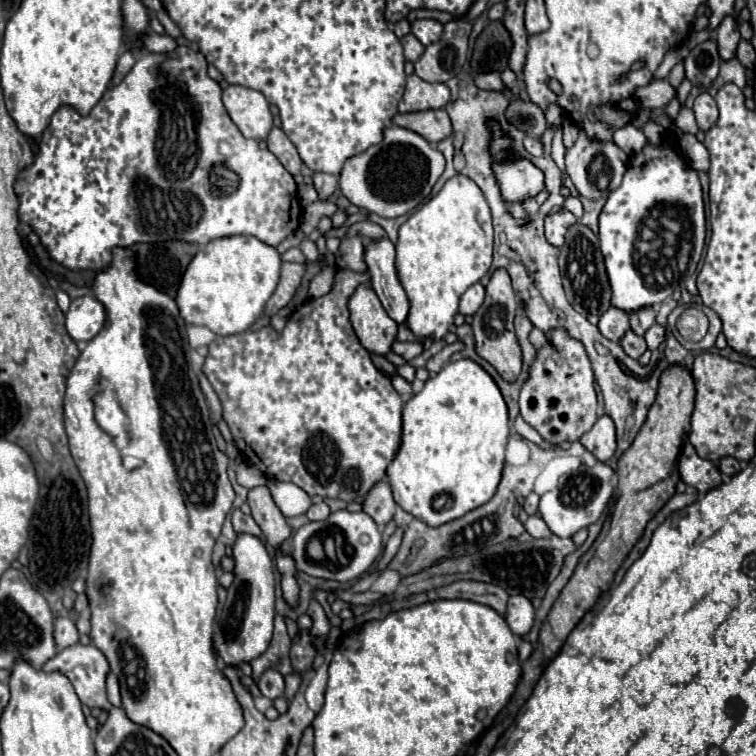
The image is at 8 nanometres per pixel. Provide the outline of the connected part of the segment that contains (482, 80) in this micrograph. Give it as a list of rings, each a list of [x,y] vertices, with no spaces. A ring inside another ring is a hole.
[[[491,71],[491,73],[479,73],[475,75],[475,85],[481,87],[481,89],[503,89],[503,83],[501,83],[501,77],[497,71]]]

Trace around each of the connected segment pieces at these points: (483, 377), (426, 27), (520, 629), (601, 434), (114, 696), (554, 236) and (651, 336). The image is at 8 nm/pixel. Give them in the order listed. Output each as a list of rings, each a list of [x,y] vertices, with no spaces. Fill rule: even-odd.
[[[471,359],[447,363],[403,409],[401,445],[387,467],[395,503],[431,527],[463,517],[493,497],[507,439],[507,405],[495,381]]]
[[[417,19],[411,23],[411,33],[423,43],[429,45],[433,41],[437,41],[443,33],[443,25],[435,19]]]
[[[515,595],[509,597],[507,603],[507,613],[505,613],[505,621],[509,625],[509,629],[515,635],[527,635],[531,625],[533,625],[533,617],[535,617],[535,609],[531,605],[529,599],[525,599],[523,595]]]
[[[603,415],[595,421],[593,429],[587,431],[581,439],[581,445],[591,451],[599,461],[609,461],[615,453],[615,425],[613,421]]]
[[[113,673],[107,677],[107,697],[115,707],[121,707],[121,695],[119,695],[119,681]]]
[[[559,211],[559,213],[549,213],[545,219],[545,237],[549,243],[555,247],[561,247],[565,241],[567,229],[575,223],[577,219],[569,211]]]
[[[653,325],[647,333],[645,333],[645,341],[647,341],[647,347],[651,349],[651,351],[655,351],[661,343],[663,343],[663,339],[665,339],[665,327],[663,325]]]

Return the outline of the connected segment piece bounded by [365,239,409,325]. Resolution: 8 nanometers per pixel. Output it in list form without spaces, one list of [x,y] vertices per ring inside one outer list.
[[[389,239],[367,241],[365,263],[371,273],[371,287],[375,289],[383,309],[397,325],[403,325],[407,321],[409,301],[395,275],[395,245]]]

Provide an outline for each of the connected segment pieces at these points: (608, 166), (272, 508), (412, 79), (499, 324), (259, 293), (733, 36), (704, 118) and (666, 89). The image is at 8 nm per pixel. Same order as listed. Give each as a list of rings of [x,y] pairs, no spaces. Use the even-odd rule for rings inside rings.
[[[579,133],[577,143],[571,149],[567,149],[565,165],[567,165],[567,175],[573,181],[573,185],[581,197],[601,199],[601,197],[607,197],[607,193],[611,193],[611,189],[617,189],[619,181],[623,181],[623,173],[627,171],[627,155],[625,155],[625,163],[623,163],[623,151],[615,143],[589,141],[585,137],[585,133]]]
[[[267,487],[251,489],[247,503],[251,507],[251,517],[261,527],[269,545],[277,547],[283,539],[287,539],[291,535],[291,529],[289,529],[283,513],[279,511],[279,507],[273,503],[273,497]]]
[[[417,75],[407,77],[407,89],[399,101],[399,111],[425,111],[425,109],[443,109],[449,101],[449,87],[445,83],[427,83]]]
[[[497,269],[487,285],[485,303],[473,315],[471,327],[473,327],[473,335],[475,335],[475,351],[479,353],[479,357],[483,357],[487,363],[491,363],[497,369],[497,373],[509,383],[513,383],[521,371],[521,349],[519,349],[515,329],[513,329],[515,311],[517,311],[517,301],[515,301],[513,289],[511,289],[511,279],[505,269]]]
[[[233,235],[207,243],[187,265],[177,289],[177,305],[185,323],[209,327],[215,335],[245,331],[261,313],[277,287],[281,255],[255,237]]]
[[[725,17],[717,29],[717,45],[719,45],[719,55],[723,61],[731,61],[735,57],[739,41],[741,41],[741,35],[735,27],[733,17]]]
[[[701,93],[697,99],[695,99],[695,117],[697,117],[697,125],[701,131],[707,131],[711,129],[711,125],[715,125],[719,113],[717,113],[717,103],[715,99],[709,95],[709,93]]]
[[[656,79],[651,85],[647,85],[643,89],[637,89],[635,99],[643,107],[663,109],[671,99],[675,99],[675,89],[669,85],[667,79]]]

